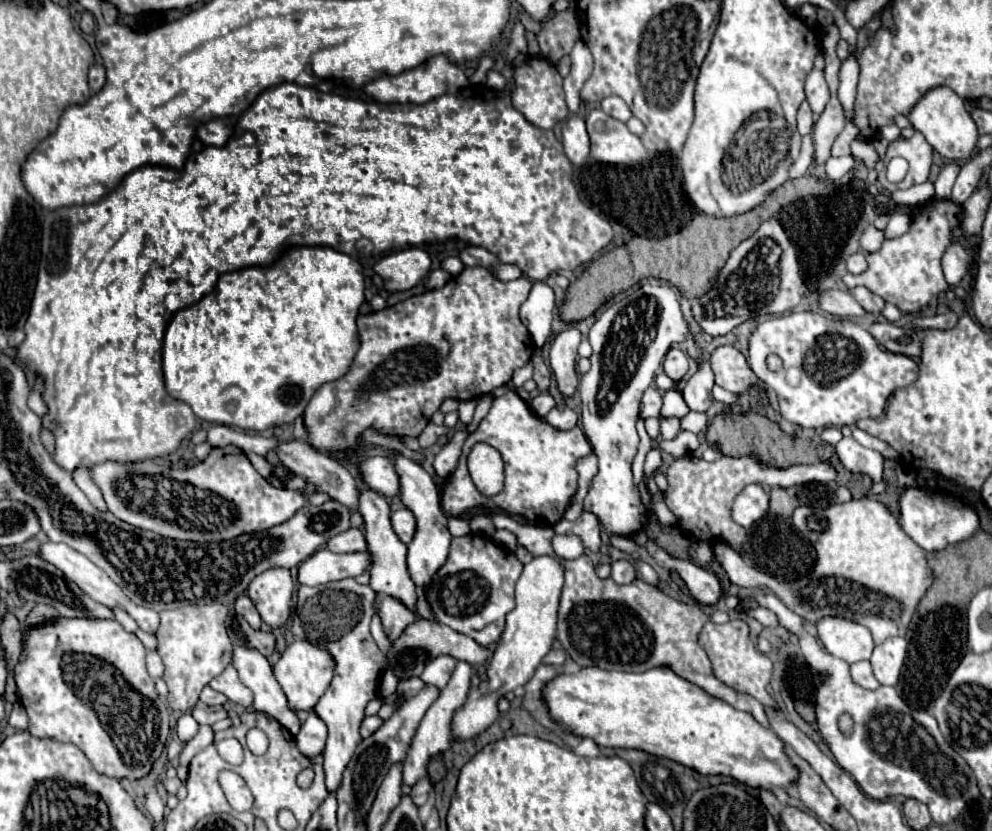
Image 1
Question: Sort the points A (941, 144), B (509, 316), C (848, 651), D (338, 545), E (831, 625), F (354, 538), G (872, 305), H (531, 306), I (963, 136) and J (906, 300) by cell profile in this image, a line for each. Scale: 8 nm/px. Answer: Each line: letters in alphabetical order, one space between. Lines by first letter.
A I
B
C E
D F
G
H
J

